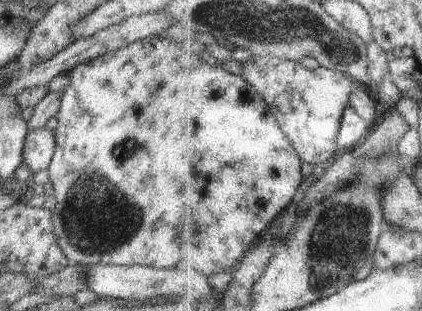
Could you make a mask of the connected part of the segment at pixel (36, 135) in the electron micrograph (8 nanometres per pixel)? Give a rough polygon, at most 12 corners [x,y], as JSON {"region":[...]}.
{"region":[[47,128],[28,130],[22,162],[33,173],[52,161],[54,133]]}

